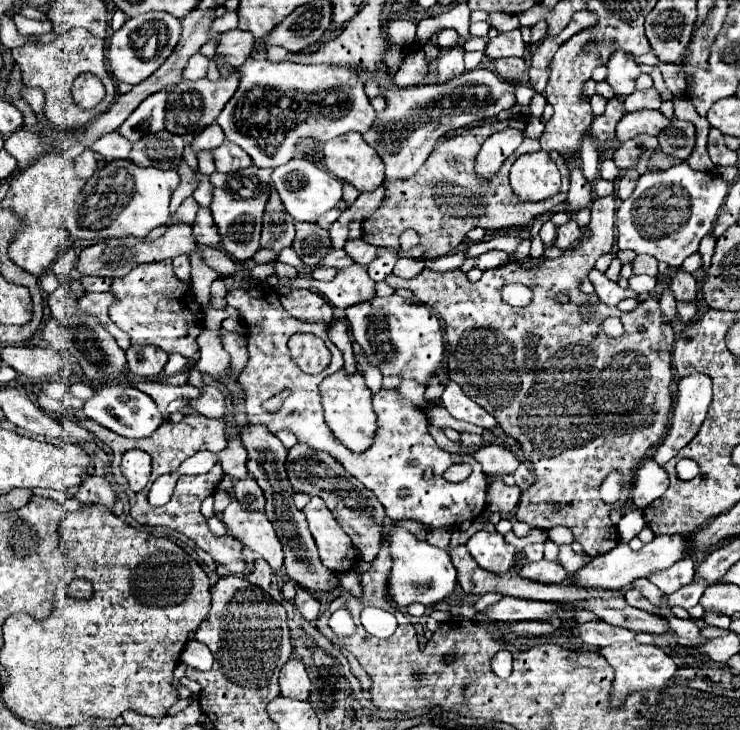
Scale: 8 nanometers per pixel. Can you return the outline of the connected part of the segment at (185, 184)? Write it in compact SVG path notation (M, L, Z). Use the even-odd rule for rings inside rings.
M180 164L180 166L178 166L178 174L180 174L180 184L178 188L174 190L174 194L172 194L172 204L170 204L170 210L172 210L172 212L180 206L180 202L182 202L184 198L192 196L192 192L198 188L196 172L188 167L188 164Z

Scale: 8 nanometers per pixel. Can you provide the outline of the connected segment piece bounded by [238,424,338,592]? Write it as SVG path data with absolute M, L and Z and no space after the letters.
M262 424L244 426L244 428L238 430L238 434L240 434L240 440L242 440L242 446L248 452L246 468L252 474L252 478L260 484L260 488L262 488L262 492L266 496L266 516L274 524L274 530L276 530L276 534L278 534L278 538L280 538L280 542L284 546L284 568L286 568L286 574L296 584L300 584L300 588L306 588L306 590L312 590L312 592L328 592L328 590L334 590L338 586L338 576L334 572L330 572L320 562L316 544L312 540L312 534L310 534L308 524L306 524L306 518L304 518L304 512L300 512L294 506L294 502L292 502L294 490L292 490L290 482L288 482L286 468L284 468L286 448Z

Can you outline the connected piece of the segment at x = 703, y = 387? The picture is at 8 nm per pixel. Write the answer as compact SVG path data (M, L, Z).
M692 374L692 376L686 376L678 382L678 400L672 408L672 418L670 418L670 430L668 434L664 436L662 444L656 448L654 452L654 462L664 466L670 458L676 456L678 450L682 450L694 436L696 432L700 430L704 418L706 418L706 410L712 402L712 380L704 374Z

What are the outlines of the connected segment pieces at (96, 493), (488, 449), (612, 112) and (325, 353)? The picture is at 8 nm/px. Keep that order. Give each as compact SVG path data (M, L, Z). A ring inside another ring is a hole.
M88 476L82 486L76 490L76 500L80 504L102 504L106 508L112 510L114 502L116 502L116 492L110 488L106 478L98 478L98 476Z
M484 446L474 454L474 458L482 464L484 474L492 474L492 476L512 474L520 466L514 454L504 446Z
M612 98L608 100L606 112L598 118L594 118L590 134L594 140L598 140L600 144L612 144L614 142L614 128L620 122L620 118L624 116L624 106L620 102L620 98Z
M294 334L288 348L300 370L306 374L320 374L330 364L330 350L314 334Z

